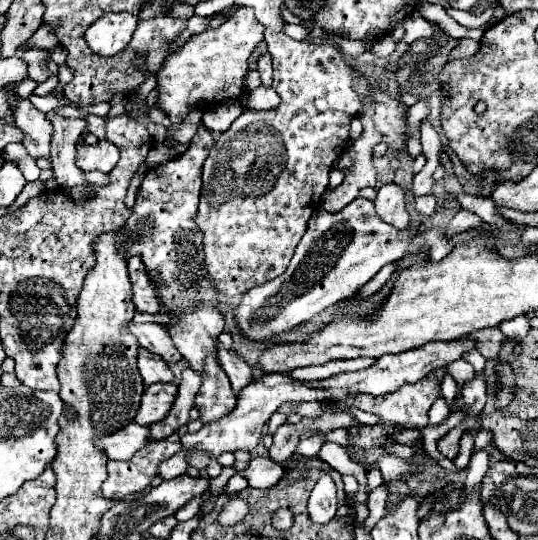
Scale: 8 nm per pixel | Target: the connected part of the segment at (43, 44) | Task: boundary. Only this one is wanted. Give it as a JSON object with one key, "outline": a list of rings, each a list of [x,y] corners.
{"outline":[[[46,22],[40,26],[40,30],[36,30],[36,34],[26,42],[22,44],[20,50],[26,50],[28,46],[36,46],[36,48],[48,48],[48,50],[54,50],[58,46],[58,38],[54,34],[54,26],[46,26]]]}

